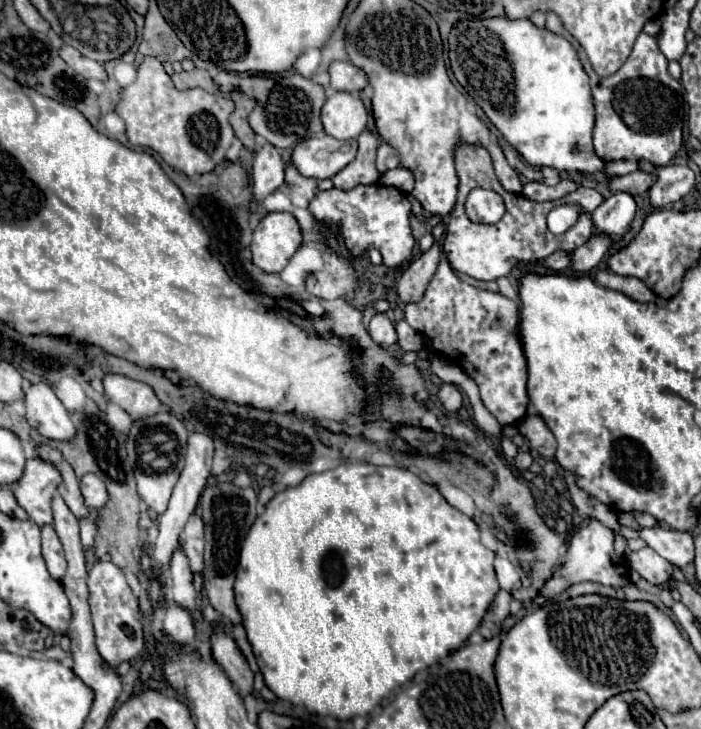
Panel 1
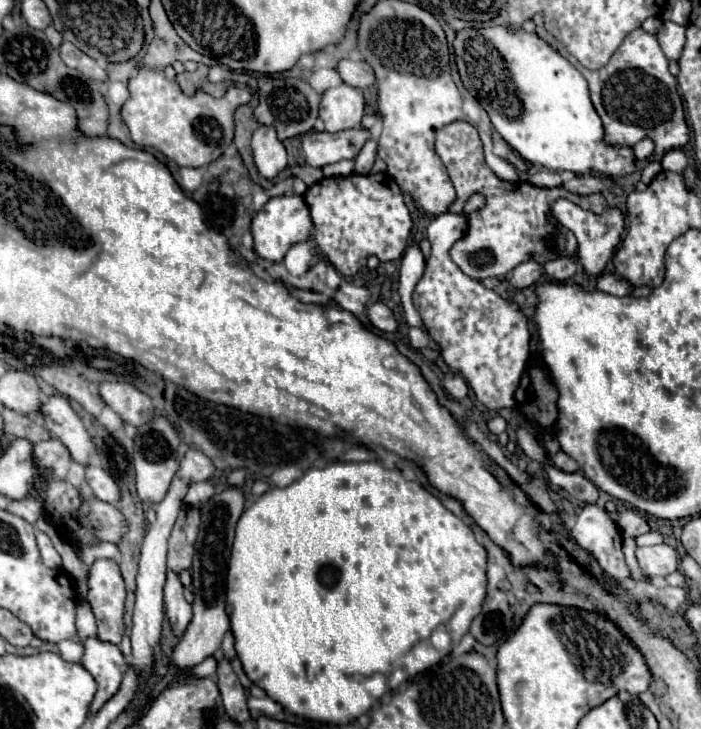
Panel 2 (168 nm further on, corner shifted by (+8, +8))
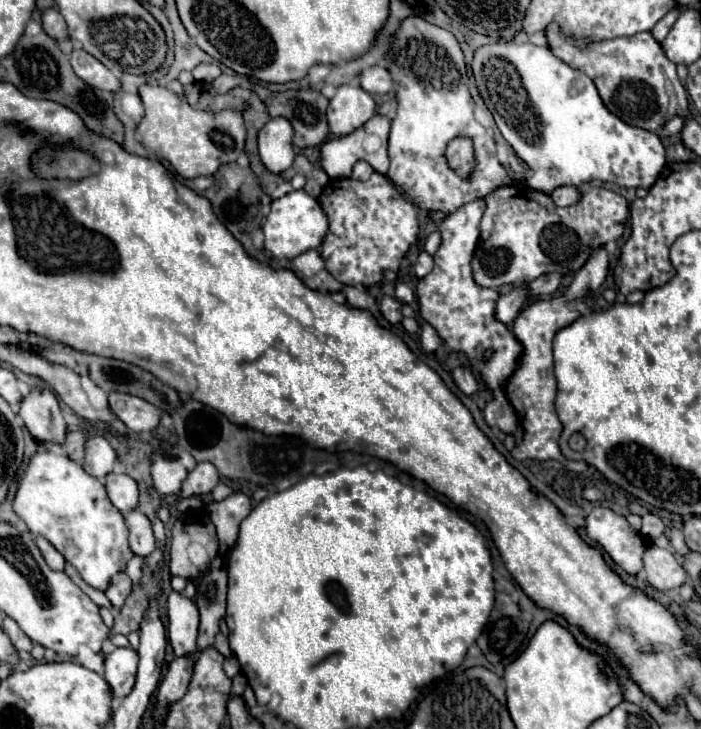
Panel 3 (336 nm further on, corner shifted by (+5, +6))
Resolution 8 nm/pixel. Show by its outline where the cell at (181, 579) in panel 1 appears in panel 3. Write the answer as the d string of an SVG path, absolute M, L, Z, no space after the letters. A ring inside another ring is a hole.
M171 591L167 599L167 635L173 645L173 651L177 657L189 655L195 651L195 639L197 639L197 627L199 627L199 611L195 603L177 593Z

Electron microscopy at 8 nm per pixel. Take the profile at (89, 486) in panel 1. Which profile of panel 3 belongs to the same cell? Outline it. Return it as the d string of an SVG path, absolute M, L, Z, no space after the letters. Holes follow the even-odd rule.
M109 473L103 479L105 491L109 501L125 515L127 511L133 511L137 507L137 497L139 497L139 489L137 483L125 475L125 473Z

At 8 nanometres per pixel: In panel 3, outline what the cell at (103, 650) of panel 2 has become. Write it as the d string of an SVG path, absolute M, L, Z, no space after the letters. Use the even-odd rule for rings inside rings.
M117 647L105 655L103 679L109 683L115 699L123 699L131 693L137 673L137 653L131 647Z

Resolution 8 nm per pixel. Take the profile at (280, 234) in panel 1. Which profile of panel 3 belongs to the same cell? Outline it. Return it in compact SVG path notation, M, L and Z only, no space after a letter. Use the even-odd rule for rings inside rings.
M303 189L291 191L271 203L271 213L267 215L267 221L263 225L265 251L269 251L273 257L293 259L303 251L317 249L323 241L323 235L327 233L327 225L327 215L323 215L317 199L309 197Z

